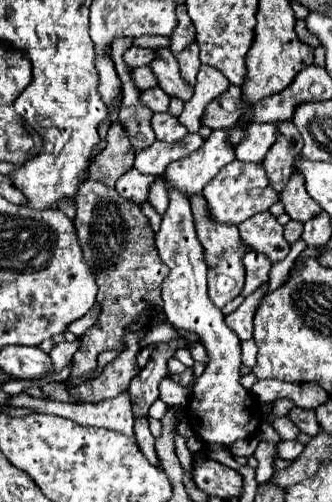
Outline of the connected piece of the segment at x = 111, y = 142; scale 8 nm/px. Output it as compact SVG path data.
M117 119L111 123L107 135L107 147L89 165L91 179L115 187L115 181L133 167L133 161L135 161L135 149L125 133L125 127Z

